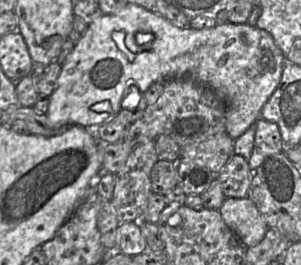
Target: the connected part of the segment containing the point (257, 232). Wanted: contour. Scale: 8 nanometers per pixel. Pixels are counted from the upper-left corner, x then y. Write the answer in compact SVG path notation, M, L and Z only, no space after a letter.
M248 196L226 198L219 212L225 224L246 248L261 242L268 230L259 210Z

